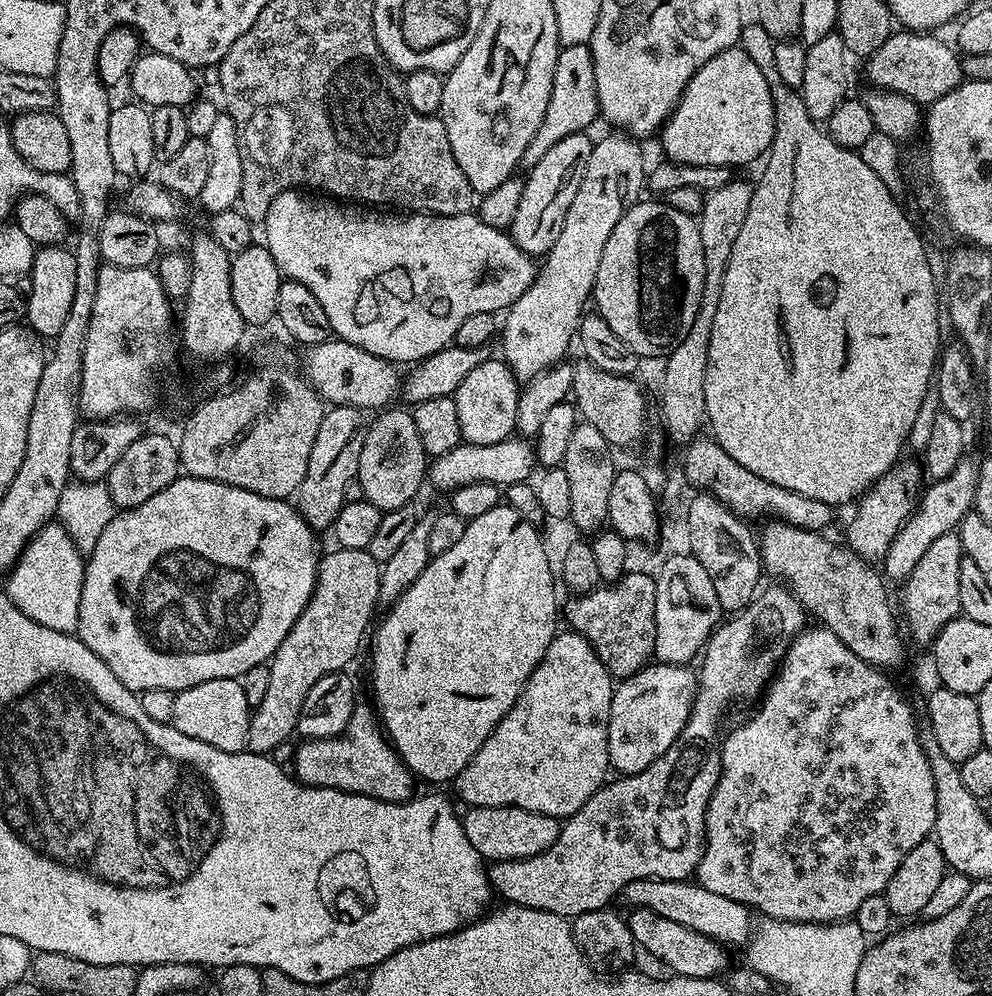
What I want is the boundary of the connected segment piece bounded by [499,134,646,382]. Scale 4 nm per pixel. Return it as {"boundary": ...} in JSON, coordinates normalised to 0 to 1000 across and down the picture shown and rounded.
{"boundary":[[[632,135],[617,136],[621,137],[609,137],[598,144],[595,159],[591,159],[591,175],[587,175],[583,195],[579,195],[579,203],[575,203],[575,211],[571,211],[571,223],[567,223],[563,243],[558,243],[551,257],[547,258],[538,283],[530,291],[530,295],[526,295],[526,299],[519,301],[507,314],[506,336],[503,338],[504,349],[508,352],[506,360],[520,377],[521,383],[536,382],[572,358],[569,356],[576,345],[578,348],[585,319],[590,316],[589,304],[594,304],[603,275],[603,263],[607,263],[607,251],[611,251],[611,242],[619,232],[619,227],[623,227],[627,215],[631,215],[631,211],[635,211],[646,200],[645,192],[650,192],[651,168],[649,169],[649,157],[641,146],[644,144]]]}

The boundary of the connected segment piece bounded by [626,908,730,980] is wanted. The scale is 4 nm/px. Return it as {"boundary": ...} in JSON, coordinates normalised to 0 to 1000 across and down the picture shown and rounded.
{"boundary":[[[637,912],[634,917],[631,925],[640,951],[645,954],[650,952],[659,963],[666,964],[674,972],[672,974],[674,977],[692,982],[720,984],[729,981],[735,975],[735,953],[720,942],[712,942],[712,938],[704,938],[704,934],[683,930],[683,926],[675,926],[675,922],[667,922],[667,918],[659,918],[659,914]]]}

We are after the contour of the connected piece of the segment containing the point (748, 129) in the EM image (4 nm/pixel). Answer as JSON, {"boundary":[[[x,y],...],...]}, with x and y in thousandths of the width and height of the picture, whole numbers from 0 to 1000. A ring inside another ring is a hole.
{"boundary":[[[745,46],[716,58],[716,62],[712,62],[712,66],[708,66],[708,70],[696,78],[680,110],[663,134],[663,142],[673,156],[670,158],[678,165],[732,167],[739,171],[745,170],[745,165],[758,165],[762,160],[765,162],[777,150],[778,140],[784,131],[784,111],[778,101],[776,85],[768,70],[760,66],[760,58],[753,56]]]}

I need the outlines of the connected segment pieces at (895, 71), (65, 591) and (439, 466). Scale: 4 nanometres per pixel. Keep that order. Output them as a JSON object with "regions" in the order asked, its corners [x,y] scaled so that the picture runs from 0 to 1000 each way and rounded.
{"regions":[[[[918,30],[900,31],[893,42],[879,56],[874,57],[875,84],[880,88],[892,88],[894,92],[909,94],[922,104],[934,106],[946,98],[958,94],[972,83],[969,57],[959,43],[951,44],[947,35],[932,34]]],[[[59,524],[45,526],[7,575],[6,593],[10,604],[14,604],[14,608],[26,616],[26,620],[34,620],[34,624],[50,629],[50,633],[76,636],[86,565],[86,559],[77,550],[64,527]]],[[[513,440],[506,444],[498,444],[494,448],[466,444],[458,452],[450,452],[450,456],[439,459],[432,465],[429,482],[444,496],[455,496],[460,490],[474,488],[478,484],[494,484],[505,488],[527,486],[535,479],[532,477],[541,466],[541,455],[537,447],[528,440]]]]}

